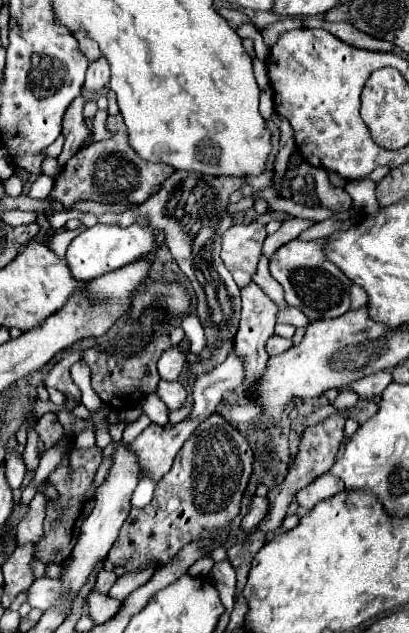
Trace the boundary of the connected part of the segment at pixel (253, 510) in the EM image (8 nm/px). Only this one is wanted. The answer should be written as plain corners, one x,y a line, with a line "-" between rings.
254,495
252,497
252,501
250,501
250,507
248,507
248,513
246,513
246,517
242,519
242,529
246,529
246,531
250,531
250,529
254,529
264,517
266,517
266,513
268,513
268,497
258,497
258,495

